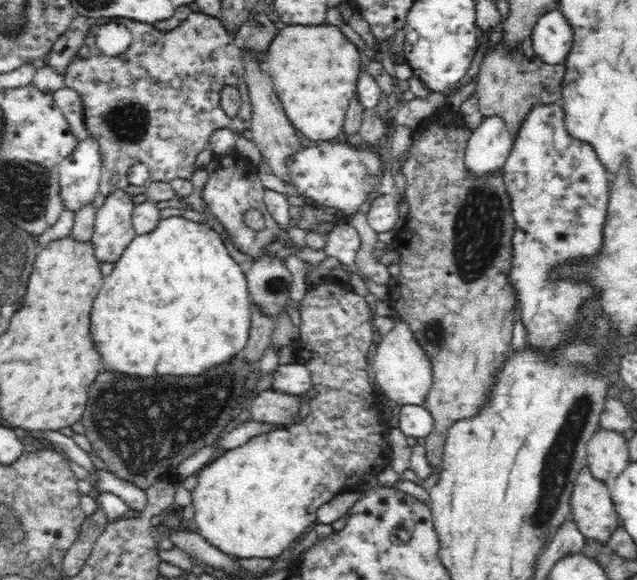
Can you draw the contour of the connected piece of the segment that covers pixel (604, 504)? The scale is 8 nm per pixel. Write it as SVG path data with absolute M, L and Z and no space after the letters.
M588 466L576 478L570 497L572 514L569 520L576 522L576 527L586 539L606 543L620 527L609 485L594 479Z

